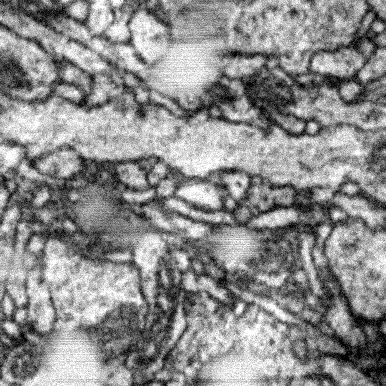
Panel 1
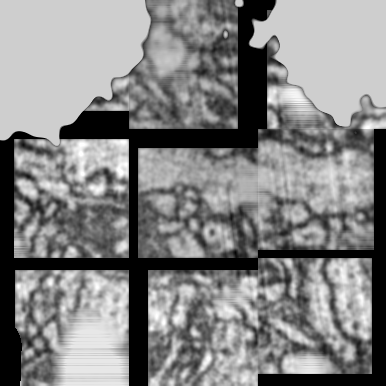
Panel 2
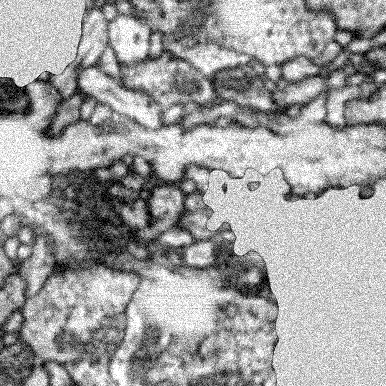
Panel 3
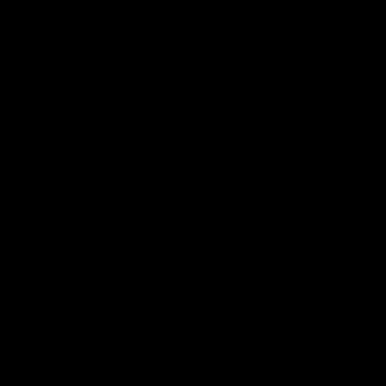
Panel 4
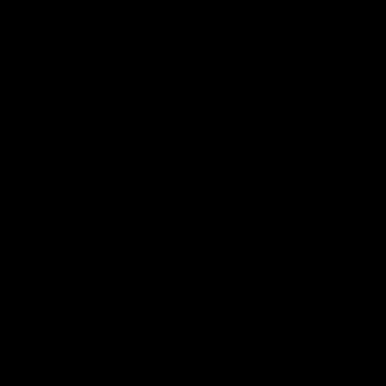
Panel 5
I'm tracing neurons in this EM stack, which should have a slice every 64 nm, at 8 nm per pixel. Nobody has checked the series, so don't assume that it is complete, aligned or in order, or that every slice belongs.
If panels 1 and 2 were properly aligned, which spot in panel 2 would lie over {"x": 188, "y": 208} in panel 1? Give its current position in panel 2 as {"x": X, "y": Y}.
{"x": 216, "y": 245}

